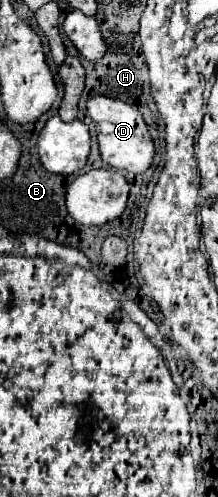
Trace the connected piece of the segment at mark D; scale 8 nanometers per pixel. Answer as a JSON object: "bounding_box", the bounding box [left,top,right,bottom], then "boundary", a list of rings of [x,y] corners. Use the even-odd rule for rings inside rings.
{"bounding_box":[88,96,154,174],"boundary":[[[92,96],[88,102],[88,114],[98,124],[98,144],[100,144],[100,156],[104,164],[130,174],[142,174],[152,166],[154,142],[136,106],[106,96]]]}

